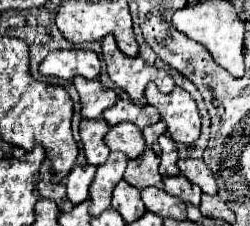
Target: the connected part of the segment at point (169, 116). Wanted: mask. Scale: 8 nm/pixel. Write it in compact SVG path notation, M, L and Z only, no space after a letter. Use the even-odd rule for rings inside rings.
M154 82L146 86L146 100L158 108L162 120L168 126L168 134L174 142L194 144L200 136L200 112L194 98L182 90L174 88L170 94L156 90Z

